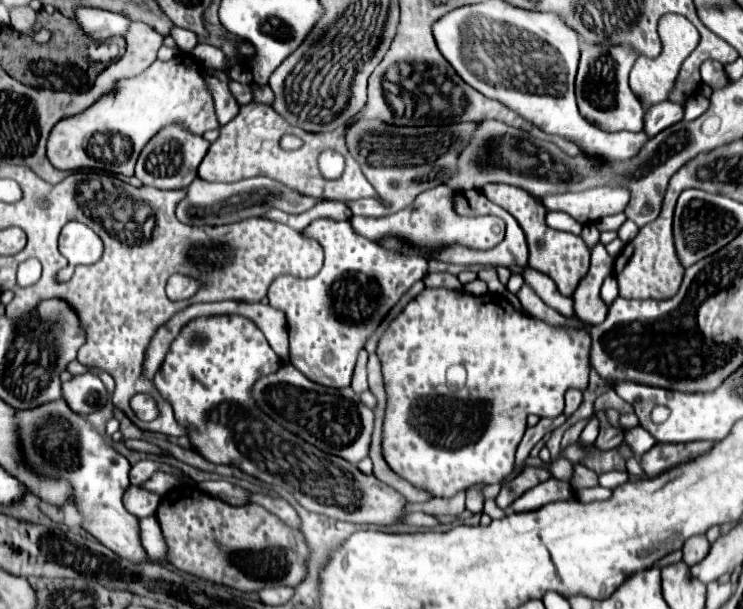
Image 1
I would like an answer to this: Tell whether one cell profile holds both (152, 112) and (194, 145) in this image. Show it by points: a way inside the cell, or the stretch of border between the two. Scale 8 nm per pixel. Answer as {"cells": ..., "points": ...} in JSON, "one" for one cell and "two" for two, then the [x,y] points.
{"cells":"two","points":[[135,168],[139,153],[150,141],[150,138],[153,138],[165,125],[178,123],[184,125],[184,128],[191,130],[192,134],[203,135]]}

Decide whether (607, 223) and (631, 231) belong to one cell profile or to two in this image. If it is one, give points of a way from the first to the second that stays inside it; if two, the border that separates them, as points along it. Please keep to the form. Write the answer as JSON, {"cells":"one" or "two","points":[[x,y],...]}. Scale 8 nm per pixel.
{"cells":"two","points":[[616,233],[620,229],[620,226],[622,226],[622,224],[624,224],[624,222],[627,219]]}

